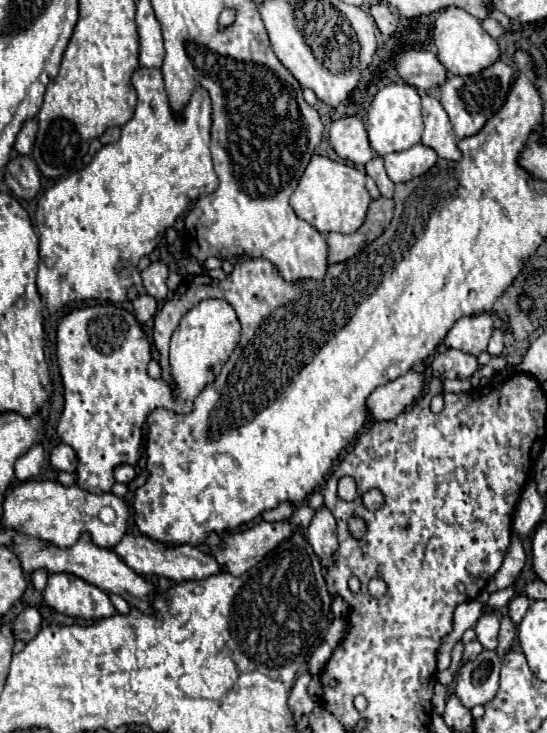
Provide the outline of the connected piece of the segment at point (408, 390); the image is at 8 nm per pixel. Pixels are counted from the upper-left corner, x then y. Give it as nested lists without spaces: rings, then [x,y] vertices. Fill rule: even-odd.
[[[409,370],[407,374],[399,376],[397,380],[377,388],[369,398],[369,412],[371,420],[393,420],[401,414],[413,400],[417,400],[427,384],[427,374]]]

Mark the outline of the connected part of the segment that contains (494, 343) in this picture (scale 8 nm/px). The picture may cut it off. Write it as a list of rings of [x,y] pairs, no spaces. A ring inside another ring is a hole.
[[[493,330],[493,336],[489,340],[489,350],[491,356],[501,356],[503,354],[503,334],[499,330]]]

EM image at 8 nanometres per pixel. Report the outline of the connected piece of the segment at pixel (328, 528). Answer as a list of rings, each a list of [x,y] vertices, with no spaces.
[[[327,508],[317,510],[317,514],[313,516],[307,528],[307,540],[323,568],[333,564],[333,556],[337,552],[337,532],[335,532],[335,518]]]

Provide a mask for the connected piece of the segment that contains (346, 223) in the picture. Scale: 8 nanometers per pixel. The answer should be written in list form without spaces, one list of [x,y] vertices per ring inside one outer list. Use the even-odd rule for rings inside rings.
[[[313,154],[311,162],[307,164],[295,192],[291,198],[291,206],[295,214],[315,226],[319,232],[341,232],[353,234],[365,220],[365,212],[369,208],[371,196],[365,188],[365,172],[357,170],[355,166],[335,162],[327,156]]]

